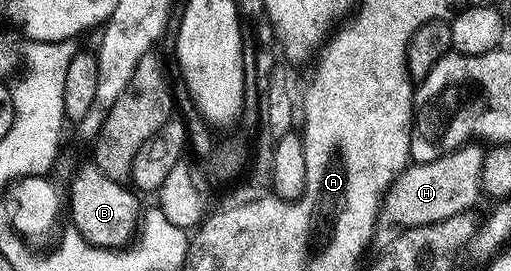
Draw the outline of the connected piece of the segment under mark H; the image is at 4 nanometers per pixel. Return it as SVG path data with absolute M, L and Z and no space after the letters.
M479 144L458 146L453 152L432 162L416 162L395 179L395 183L383 197L383 207L379 209L377 227L378 241L389 244L401 232L409 228L421 228L449 220L458 214L466 214L481 198L481 166L485 164L487 150Z

